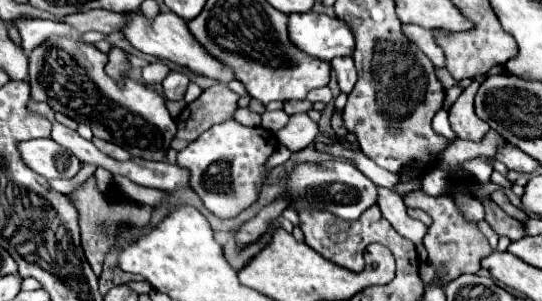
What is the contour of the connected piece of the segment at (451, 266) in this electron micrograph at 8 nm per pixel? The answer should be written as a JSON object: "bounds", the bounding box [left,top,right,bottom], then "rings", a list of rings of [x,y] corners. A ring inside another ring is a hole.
{"bounds":[403,189,491,285],"rings":[[[415,189],[403,197],[403,203],[405,203],[405,207],[423,209],[433,219],[433,225],[429,227],[429,231],[423,239],[423,245],[429,253],[429,265],[437,271],[443,285],[447,285],[449,281],[457,279],[463,273],[479,271],[479,261],[483,259],[483,255],[487,255],[491,251],[491,247],[487,243],[487,237],[481,235],[481,231],[477,229],[477,223],[465,221],[461,209],[455,203],[451,189],[449,189],[449,193],[443,193],[439,197],[431,197],[423,189]]]}

